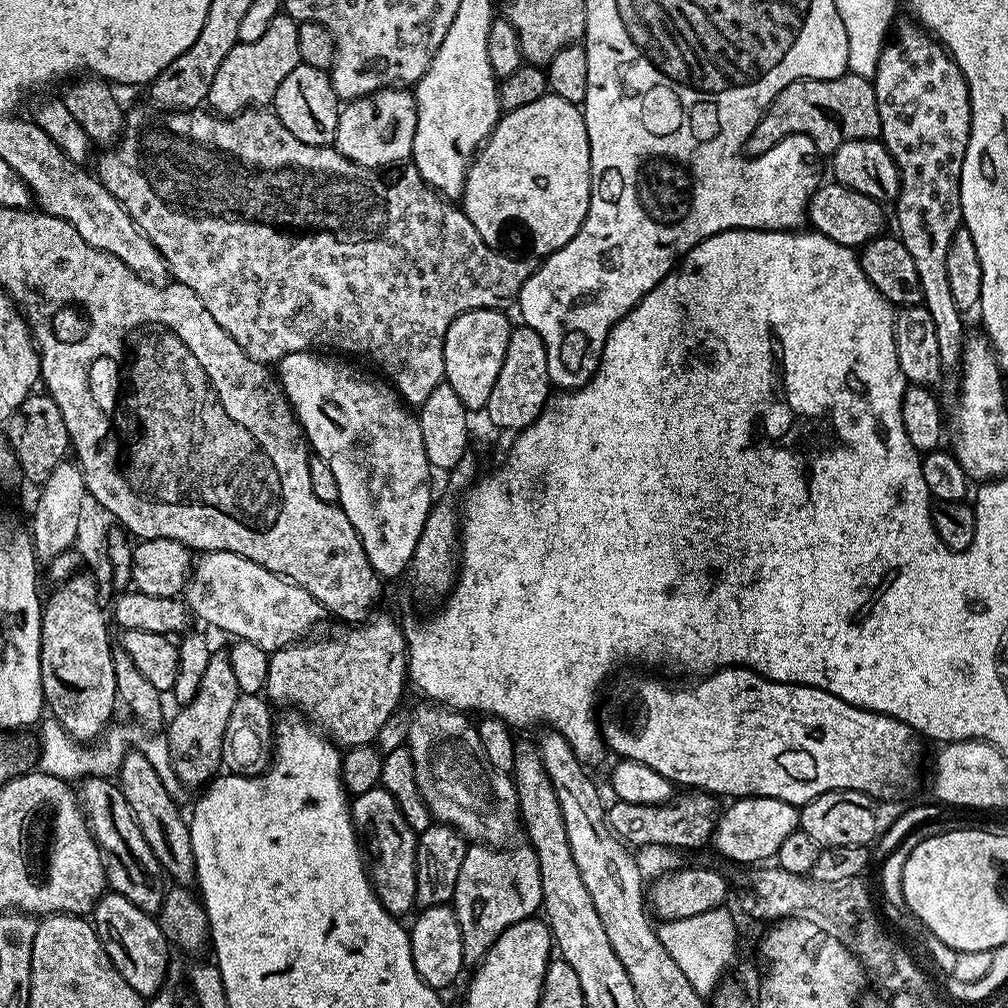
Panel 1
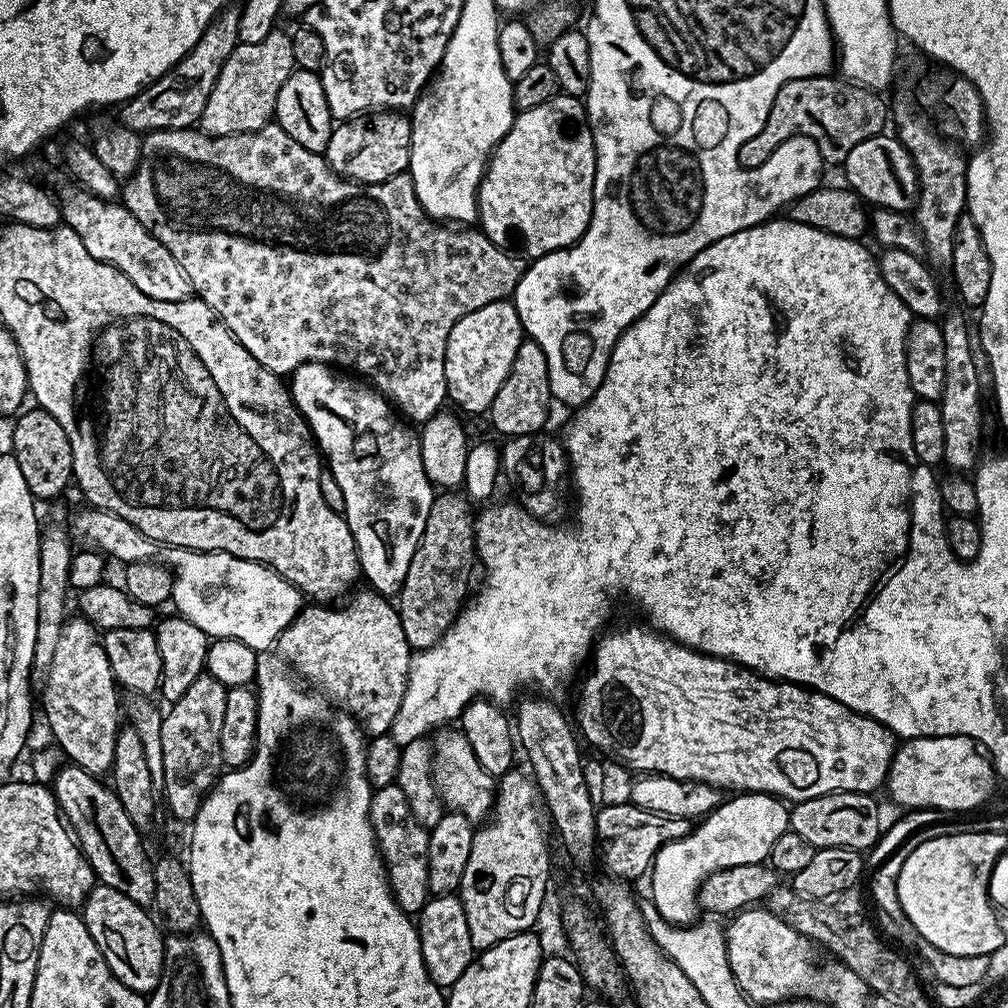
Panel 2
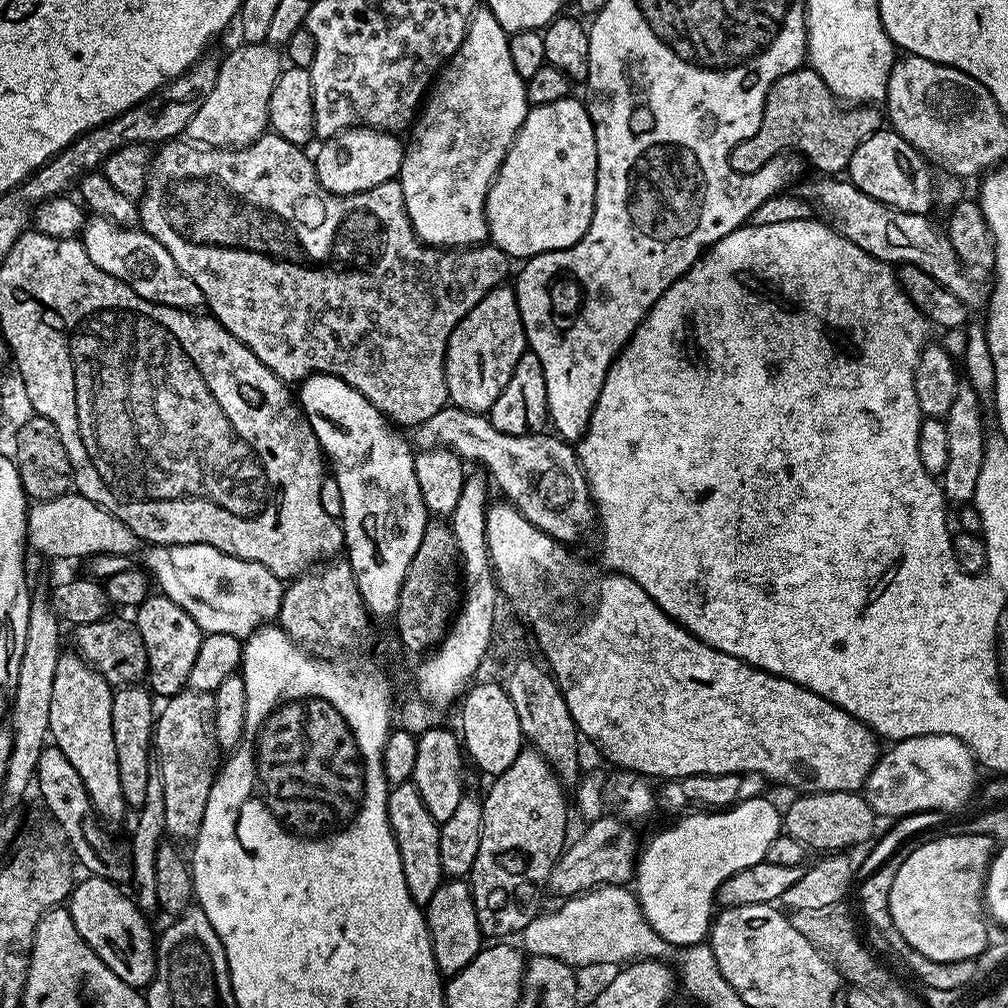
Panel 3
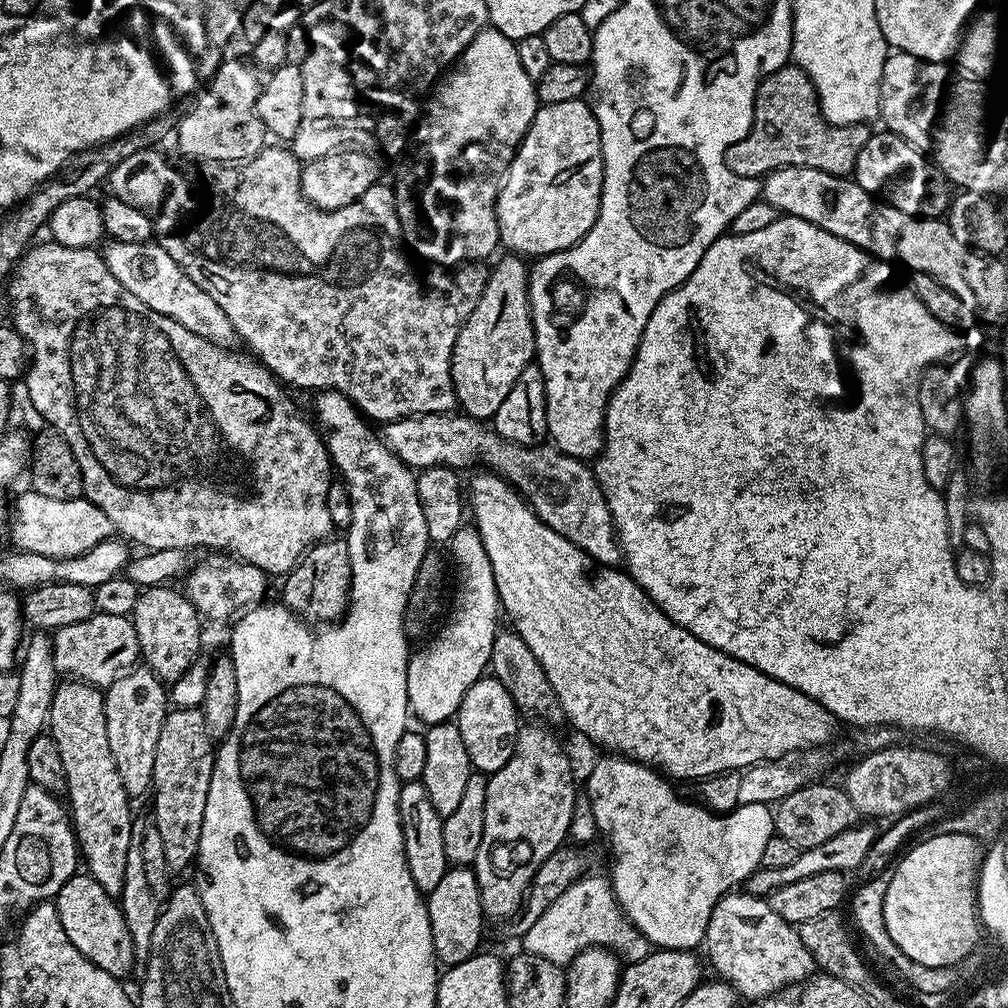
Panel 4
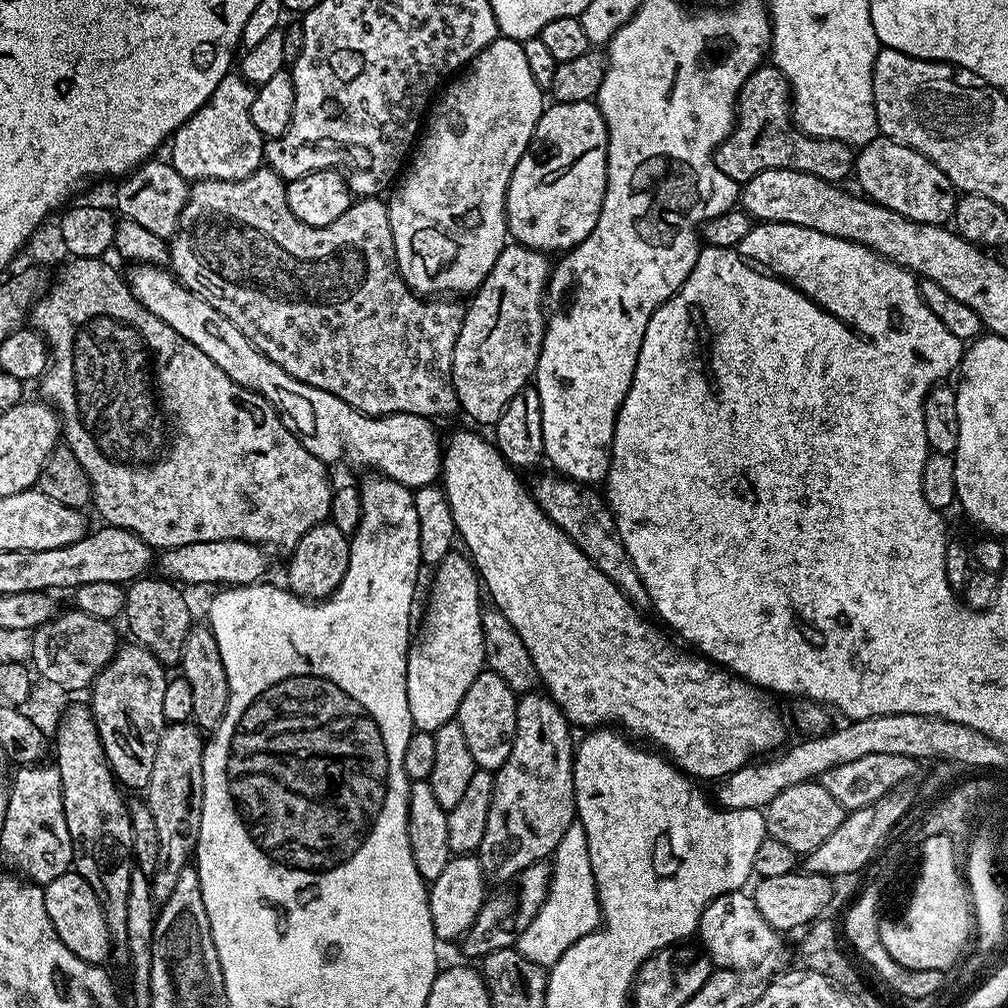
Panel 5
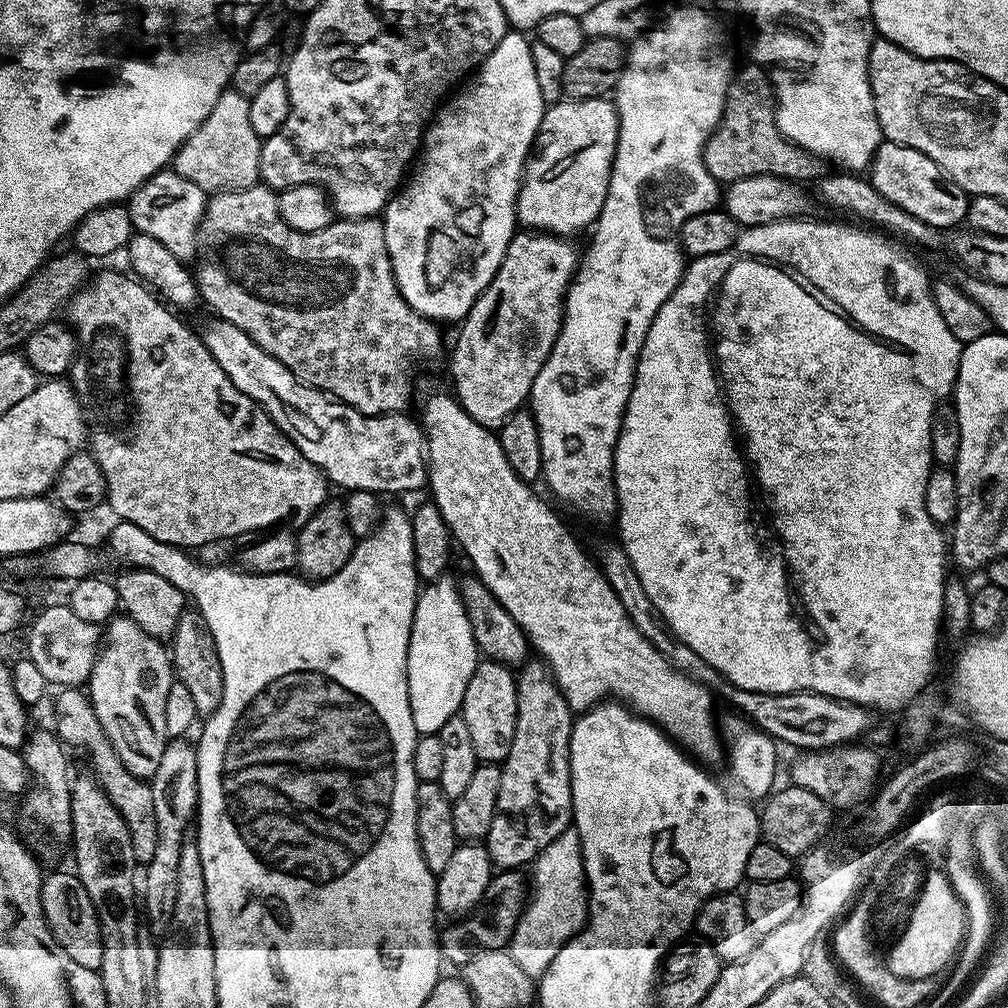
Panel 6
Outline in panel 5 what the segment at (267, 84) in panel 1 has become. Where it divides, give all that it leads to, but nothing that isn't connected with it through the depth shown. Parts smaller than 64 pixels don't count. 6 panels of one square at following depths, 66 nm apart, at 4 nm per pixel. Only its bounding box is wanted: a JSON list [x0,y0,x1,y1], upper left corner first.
[170,72,266,180]

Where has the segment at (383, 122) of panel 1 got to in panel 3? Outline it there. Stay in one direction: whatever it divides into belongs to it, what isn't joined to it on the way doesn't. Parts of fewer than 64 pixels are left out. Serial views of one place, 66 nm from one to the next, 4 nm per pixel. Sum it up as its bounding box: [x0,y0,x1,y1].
[314,126,406,196]

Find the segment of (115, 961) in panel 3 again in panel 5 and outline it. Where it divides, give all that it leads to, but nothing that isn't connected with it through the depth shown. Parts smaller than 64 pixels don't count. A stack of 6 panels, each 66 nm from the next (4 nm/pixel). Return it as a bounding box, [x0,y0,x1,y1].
[44,870,112,965]

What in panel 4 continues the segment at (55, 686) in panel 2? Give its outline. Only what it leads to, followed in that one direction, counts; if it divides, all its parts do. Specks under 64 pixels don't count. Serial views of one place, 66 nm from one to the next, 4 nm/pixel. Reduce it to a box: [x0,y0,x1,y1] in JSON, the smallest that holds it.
[48,678,134,897]

